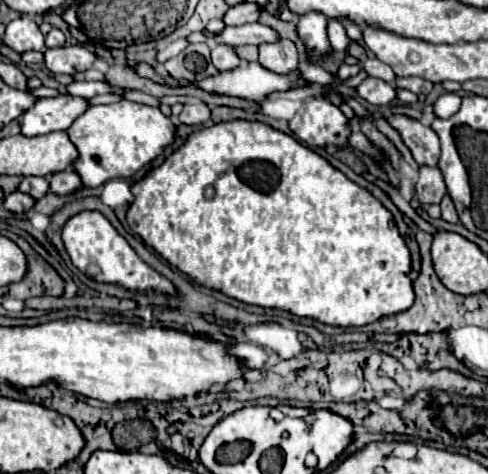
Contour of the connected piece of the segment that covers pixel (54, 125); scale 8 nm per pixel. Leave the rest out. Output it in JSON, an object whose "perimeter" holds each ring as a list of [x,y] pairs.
{"perimeter":[[[59,95],[53,99],[39,99],[17,121],[25,137],[45,135],[51,131],[65,131],[71,123],[87,111],[87,101],[73,95]]]}

